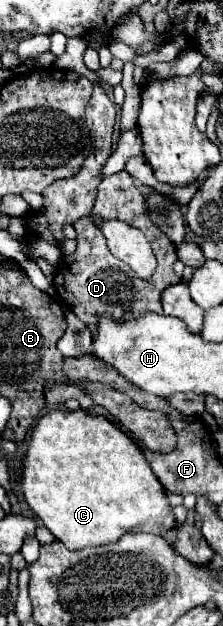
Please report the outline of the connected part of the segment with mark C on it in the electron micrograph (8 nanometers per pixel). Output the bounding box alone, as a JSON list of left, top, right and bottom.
[21,410,175,550]

